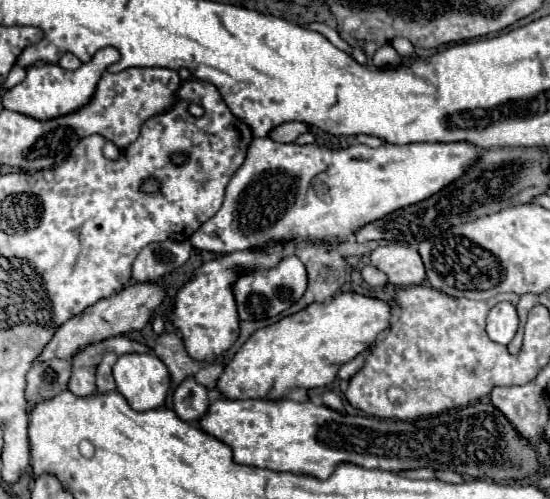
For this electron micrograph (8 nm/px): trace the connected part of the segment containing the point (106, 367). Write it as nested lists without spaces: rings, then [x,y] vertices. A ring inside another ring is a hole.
[[[106,353],[96,369],[96,387],[98,391],[114,391],[116,389],[116,383],[114,383],[114,377],[112,377],[112,367],[116,363],[118,355],[116,353]]]

